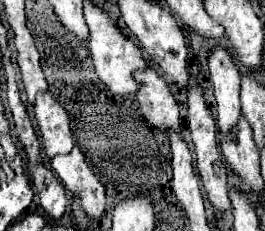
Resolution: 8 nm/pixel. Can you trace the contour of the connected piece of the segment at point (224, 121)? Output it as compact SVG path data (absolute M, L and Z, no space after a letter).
M215 48L209 56L209 72L213 80L213 90L217 98L217 128L219 134L229 136L235 130L235 124L241 118L241 74L233 62L233 58L223 50Z

